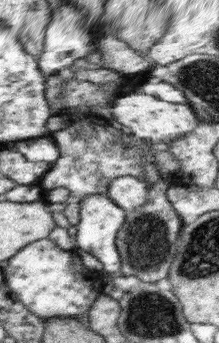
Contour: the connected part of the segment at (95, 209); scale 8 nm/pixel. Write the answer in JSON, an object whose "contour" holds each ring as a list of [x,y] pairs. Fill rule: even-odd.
{"contour":[[[107,194],[87,196],[80,204],[81,208],[83,208],[83,213],[81,224],[78,226],[78,246],[101,261],[103,271],[107,272],[107,274],[114,274],[120,270],[122,264],[115,241],[121,225],[127,219],[127,212],[120,209]]]}

